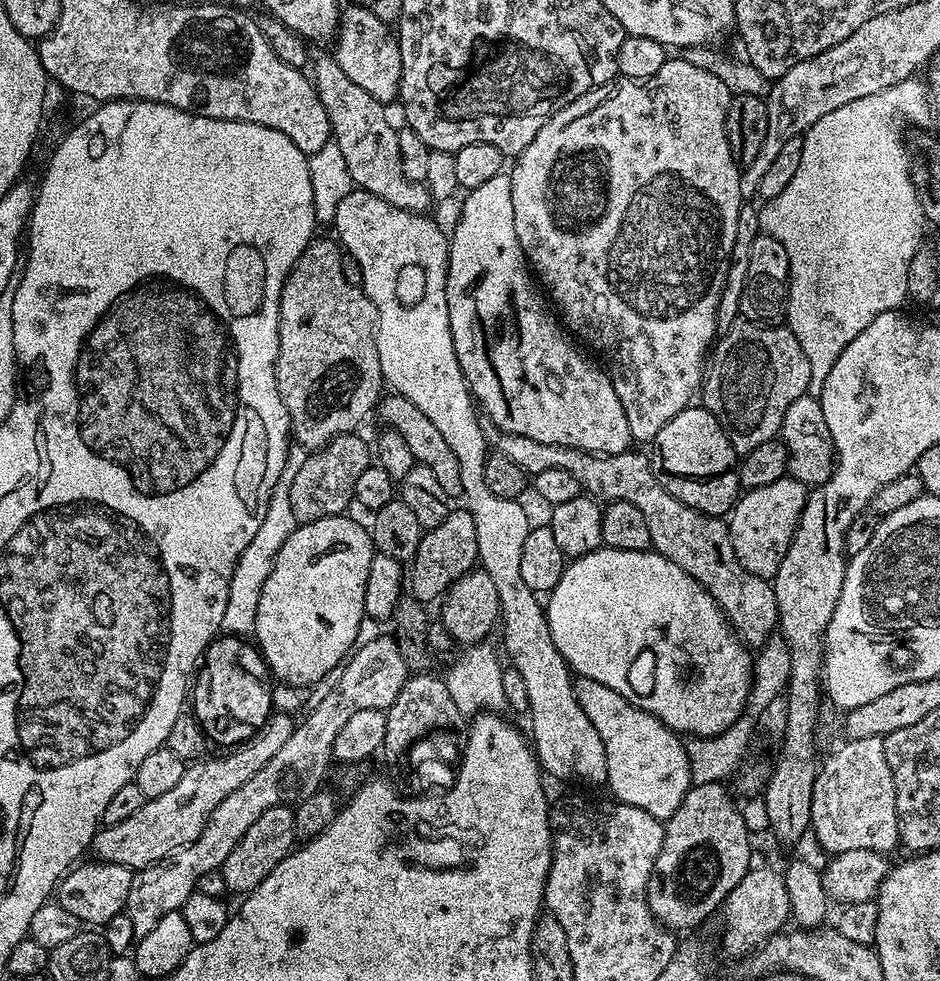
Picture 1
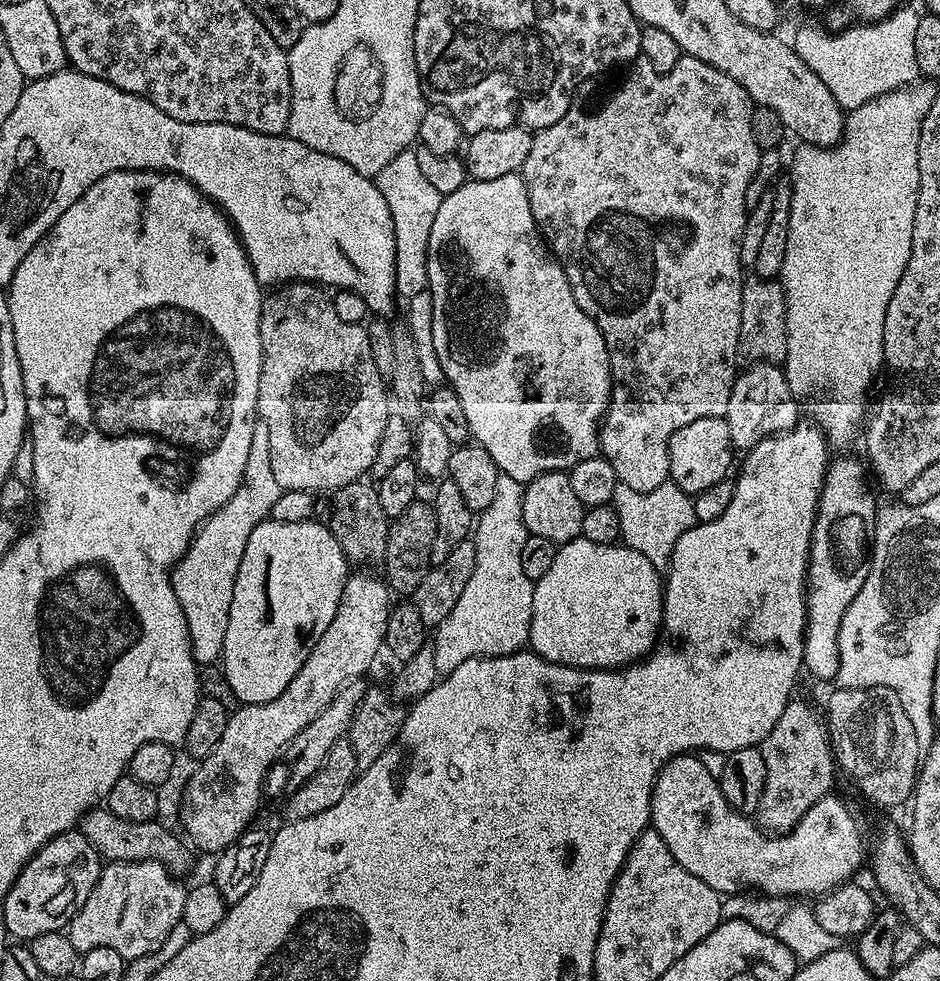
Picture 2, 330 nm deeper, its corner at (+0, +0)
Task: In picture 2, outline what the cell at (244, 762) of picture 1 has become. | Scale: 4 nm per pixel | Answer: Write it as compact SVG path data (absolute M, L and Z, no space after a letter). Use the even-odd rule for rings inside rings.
M353 571L348 580L344 583L342 598L338 602L338 610L330 621L330 626L318 638L318 642L310 650L302 670L294 676L290 686L265 704L245 704L237 707L231 713L226 722L226 731L222 733L222 742L214 746L210 755L203 757L200 764L192 772L188 785L184 788L184 805L180 808L180 820L184 823L183 835L190 841L193 849L201 848L204 852L219 854L233 844L243 832L248 831L256 811L260 808L260 800L264 796L264 779L268 777L268 771L272 769L272 763L280 758L285 746L292 741L338 694L338 690L349 680L363 677L364 671L376 660L376 655L384 648L384 635L386 634L386 622L390 611L388 596L390 589L379 575L371 576L368 572Z

